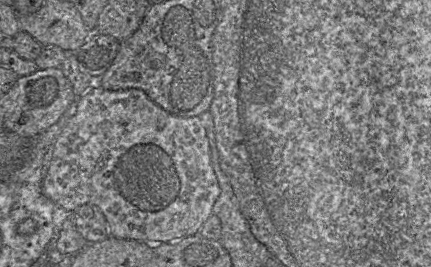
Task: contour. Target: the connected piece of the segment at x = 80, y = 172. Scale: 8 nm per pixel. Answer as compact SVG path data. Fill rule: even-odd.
M95 81L94 85L85 94L77 98L75 102L75 113L69 119L54 144L50 164L45 170L42 181L42 192L56 206L60 206L67 211L75 211L85 204L96 205L104 214L110 236L112 237L154 244L172 242L198 234L202 225L213 214L213 205L219 197L220 187L211 163L209 139L200 117L183 118L169 114L154 103L147 94L140 89L132 88L111 91L102 88L97 84L97 81Z

